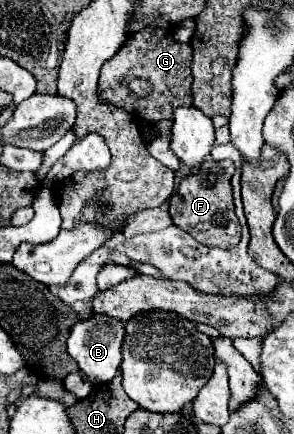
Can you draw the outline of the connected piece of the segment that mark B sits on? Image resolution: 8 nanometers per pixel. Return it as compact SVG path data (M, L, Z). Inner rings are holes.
M92 313L90 319L78 319L68 337L68 353L78 363L78 367L86 373L86 377L94 383L106 383L116 375L116 369L122 361L122 343L126 337L124 321L110 319L108 315Z

